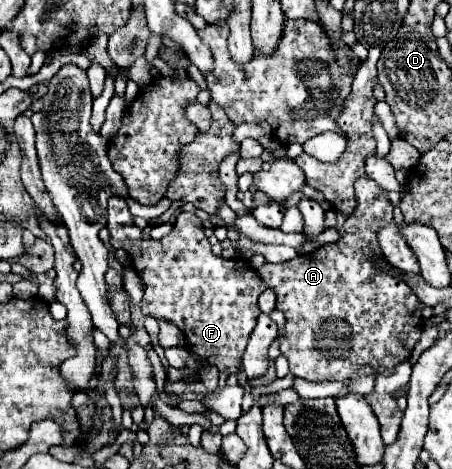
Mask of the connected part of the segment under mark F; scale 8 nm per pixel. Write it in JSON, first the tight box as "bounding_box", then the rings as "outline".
{"bounding_box":[108,195,266,375],"outline":[[[114,195],[108,199],[108,231],[110,243],[114,249],[124,249],[130,253],[132,263],[144,283],[144,299],[140,303],[142,313],[154,319],[168,321],[176,325],[188,341],[188,347],[208,365],[216,365],[220,373],[232,375],[240,369],[240,361],[248,343],[252,329],[256,327],[256,319],[260,315],[258,297],[266,291],[264,281],[256,275],[256,269],[244,259],[224,259],[216,257],[210,251],[210,243],[204,235],[202,219],[194,213],[182,211],[172,225],[172,231],[162,239],[144,239],[143,232],[136,227],[133,217],[128,209],[126,199]]]}

